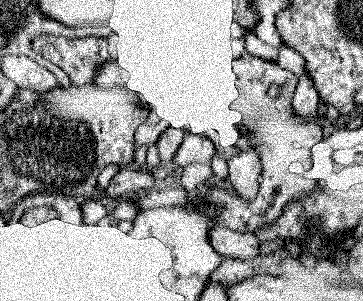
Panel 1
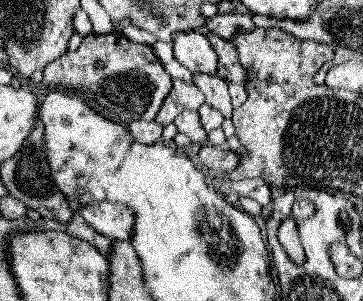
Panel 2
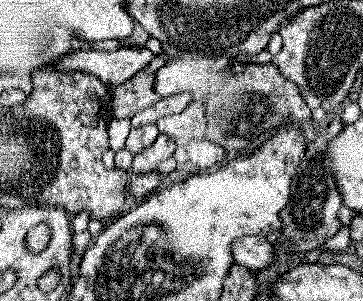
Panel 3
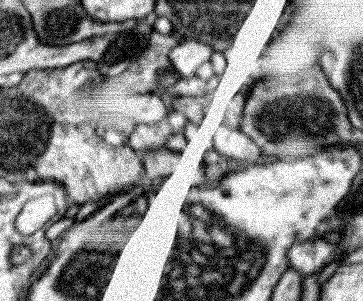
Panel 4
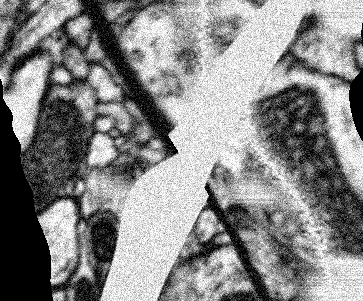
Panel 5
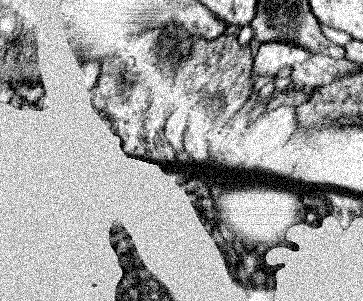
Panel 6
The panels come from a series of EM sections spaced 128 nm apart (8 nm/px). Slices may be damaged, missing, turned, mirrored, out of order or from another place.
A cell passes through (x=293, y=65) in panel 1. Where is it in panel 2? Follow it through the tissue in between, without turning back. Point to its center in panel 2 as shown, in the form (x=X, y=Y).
(x=80, y=22)

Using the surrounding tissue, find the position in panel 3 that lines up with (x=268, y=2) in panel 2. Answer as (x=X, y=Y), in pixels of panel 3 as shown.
(x=91, y=27)

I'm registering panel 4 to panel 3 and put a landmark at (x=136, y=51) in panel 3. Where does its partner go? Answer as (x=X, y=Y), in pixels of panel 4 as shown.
(x=144, y=31)

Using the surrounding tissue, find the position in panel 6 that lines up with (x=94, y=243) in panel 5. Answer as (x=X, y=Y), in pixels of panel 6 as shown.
(x=182, y=40)

